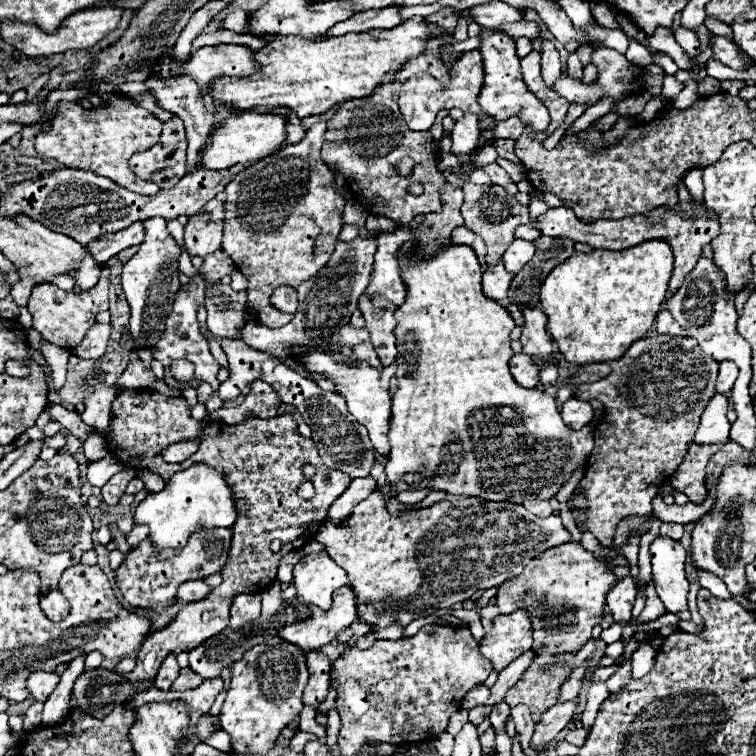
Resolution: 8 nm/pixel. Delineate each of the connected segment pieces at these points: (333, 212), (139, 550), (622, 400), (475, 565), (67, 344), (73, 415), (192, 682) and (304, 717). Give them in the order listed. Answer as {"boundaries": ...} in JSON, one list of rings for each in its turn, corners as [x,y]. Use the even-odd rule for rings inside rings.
{"boundaries":[[[[326,122],[314,124],[302,142],[284,146],[272,156],[246,166],[224,190],[228,198],[222,250],[248,278],[246,306],[268,328],[280,328],[294,318],[294,314],[274,310],[270,294],[282,284],[298,288],[306,278],[318,274],[330,260],[344,226],[342,210],[346,200],[336,188],[334,172],[320,158],[324,132]]],[[[214,528],[214,530],[196,530],[186,546],[182,548],[166,548],[166,550],[154,550],[154,546],[148,540],[142,540],[132,552],[126,556],[122,566],[116,574],[116,584],[122,592],[122,596],[130,602],[134,608],[152,608],[156,612],[162,612],[164,608],[172,606],[176,602],[178,586],[186,580],[204,580],[210,574],[216,574],[222,570],[222,566],[228,560],[230,554],[230,542],[232,542],[232,530],[230,528]]],[[[650,334],[636,340],[626,354],[620,360],[610,362],[610,366],[612,374],[608,374],[604,380],[576,388],[576,396],[580,400],[600,400],[606,414],[594,432],[594,450],[586,464],[586,472],[574,490],[574,496],[586,496],[586,514],[578,514],[578,510],[572,508],[576,526],[592,532],[606,546],[614,546],[614,534],[620,520],[626,516],[650,516],[652,498],[664,484],[668,484],[670,476],[682,464],[688,446],[694,442],[700,416],[710,398],[716,394],[718,376],[718,362],[704,354],[694,338],[670,334]]],[[[374,490],[360,502],[350,518],[340,524],[322,524],[316,540],[326,546],[330,558],[348,574],[348,586],[356,594],[358,620],[370,626],[386,628],[398,622],[406,628],[412,620],[434,610],[448,610],[450,606],[468,600],[478,590],[498,588],[506,580],[518,576],[526,562],[554,546],[570,542],[570,532],[562,526],[560,516],[538,518],[520,504],[512,502],[482,502],[482,498],[442,500],[430,508],[404,512],[392,518],[386,510],[384,496]]],[[[108,266],[102,268],[100,280],[94,288],[84,290],[84,292],[66,292],[60,290],[54,284],[38,284],[32,288],[32,296],[28,302],[28,312],[34,318],[34,328],[44,336],[44,340],[48,340],[50,344],[56,344],[60,348],[72,350],[76,348],[84,334],[94,326],[94,318],[98,312],[108,310],[108,288],[110,288],[110,270]]],[[[52,404],[50,406],[50,416],[52,416],[52,420],[58,420],[70,434],[80,438],[82,442],[90,434],[96,434],[96,430],[92,430],[88,424],[82,422],[82,418],[80,418],[80,414],[76,410],[68,410],[68,408],[60,406],[60,404]]],[[[182,668],[182,670],[180,670],[180,676],[174,680],[172,690],[190,690],[190,688],[198,688],[202,682],[204,682],[204,680],[202,680],[196,672],[192,672],[190,668]]],[[[304,706],[304,712],[300,714],[300,726],[302,732],[312,732],[318,736],[318,740],[324,742],[326,738],[326,728],[316,722],[316,708],[314,706]]]]}

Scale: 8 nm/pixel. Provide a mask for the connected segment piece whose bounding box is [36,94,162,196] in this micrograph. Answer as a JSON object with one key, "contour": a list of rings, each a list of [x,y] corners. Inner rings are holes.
{"contour":[[[90,94],[78,102],[60,102],[58,114],[52,122],[52,130],[36,136],[36,152],[44,158],[52,158],[68,168],[86,168],[100,176],[110,178],[114,184],[136,192],[152,196],[160,188],[152,182],[136,178],[128,166],[132,154],[150,150],[162,132],[162,122],[142,106],[126,98],[116,98],[118,106],[106,106],[106,94]]]}

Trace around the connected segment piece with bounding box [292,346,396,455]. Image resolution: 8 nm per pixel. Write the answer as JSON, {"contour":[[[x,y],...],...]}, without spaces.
{"contour":[[[292,346],[292,356],[298,358],[298,362],[304,366],[306,372],[310,374],[322,374],[330,382],[334,382],[334,392],[344,396],[348,412],[368,430],[370,442],[376,448],[376,452],[381,455],[387,455],[390,452],[390,442],[388,439],[390,426],[390,378],[396,372],[396,362],[384,368],[372,368],[366,362],[360,364],[340,364],[330,360],[324,350],[320,348],[308,348],[308,346]]]}

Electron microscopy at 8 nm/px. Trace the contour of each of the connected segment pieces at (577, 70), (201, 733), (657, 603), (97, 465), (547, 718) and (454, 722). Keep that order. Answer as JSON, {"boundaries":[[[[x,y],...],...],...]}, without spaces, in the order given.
{"boundaries":[[[[572,52],[572,54],[568,56],[568,62],[566,62],[566,74],[570,74],[570,76],[576,78],[576,80],[582,78],[582,62],[580,62],[580,58],[578,58],[576,52]]],[[[204,714],[202,718],[200,718],[200,722],[198,722],[198,726],[196,726],[196,732],[198,732],[198,738],[204,742],[210,734],[212,734],[212,726],[214,726],[214,722],[212,722],[212,718],[208,716],[208,714]]],[[[651,580],[648,584],[646,591],[647,599],[645,608],[643,609],[642,613],[639,615],[638,618],[638,622],[640,623],[653,621],[667,612],[662,601],[657,596],[657,593],[653,586],[654,583]]],[[[106,456],[104,460],[100,462],[90,462],[88,464],[88,472],[86,472],[86,478],[92,486],[96,488],[102,488],[114,474],[118,474],[120,470],[124,470],[122,462],[118,462],[116,458],[110,458]]],[[[578,698],[570,700],[570,702],[556,704],[550,710],[546,710],[546,714],[542,716],[542,722],[538,722],[534,738],[532,738],[532,746],[538,752],[544,750],[550,740],[558,738],[558,734],[574,720],[574,716],[578,714],[576,706],[578,706]]],[[[459,709],[450,718],[446,731],[451,735],[456,736],[467,721],[468,711],[464,709]]]]}

